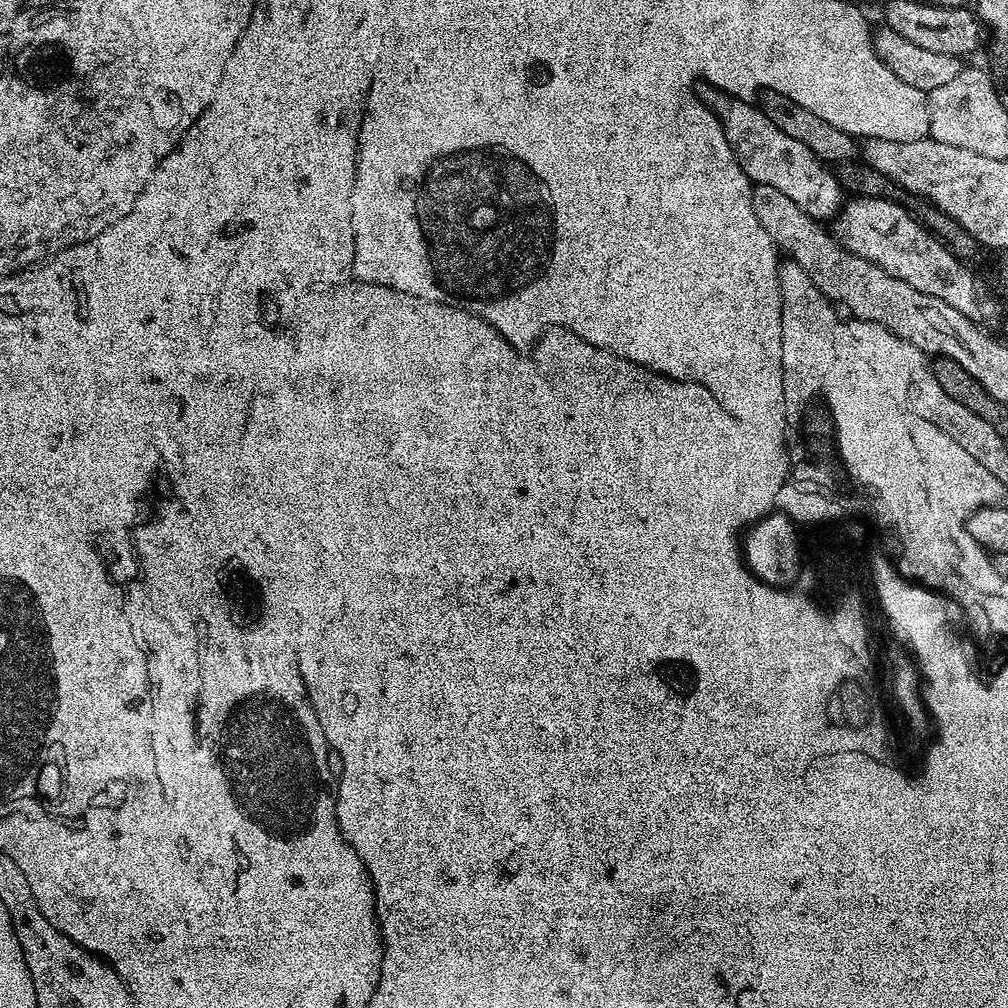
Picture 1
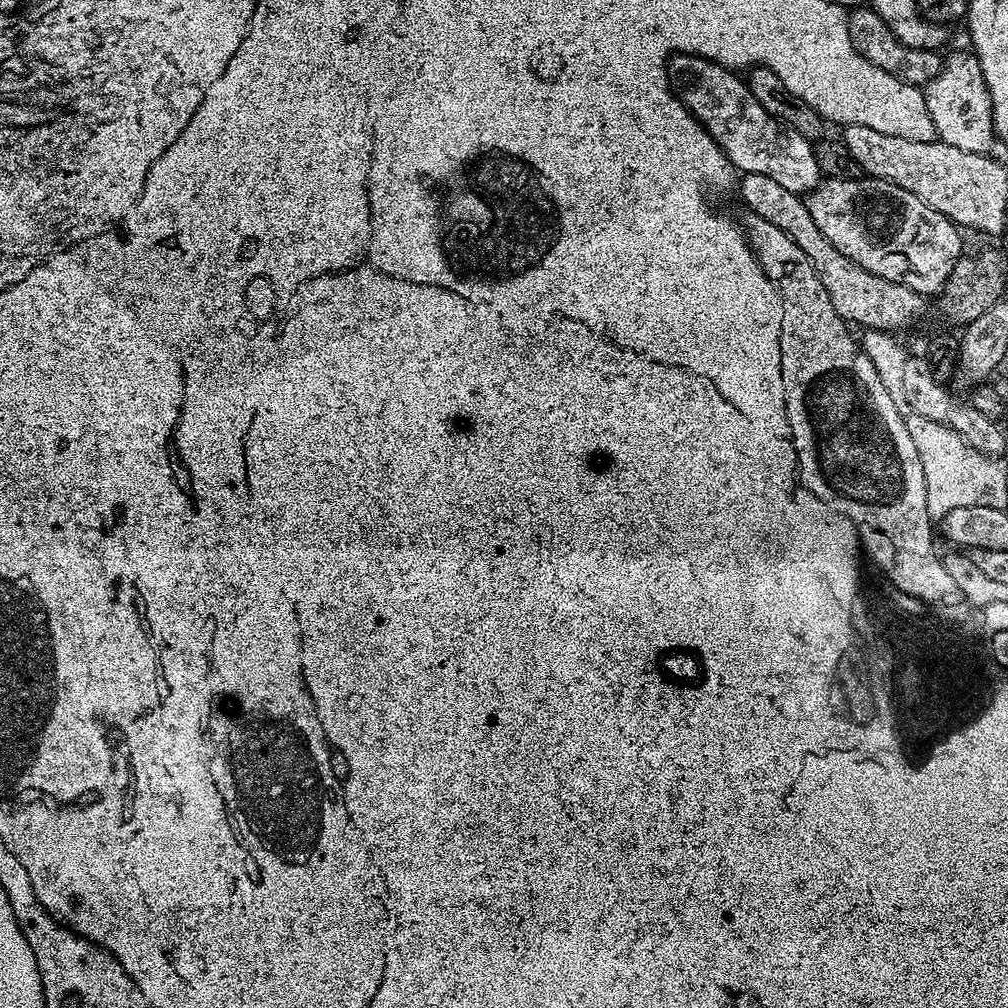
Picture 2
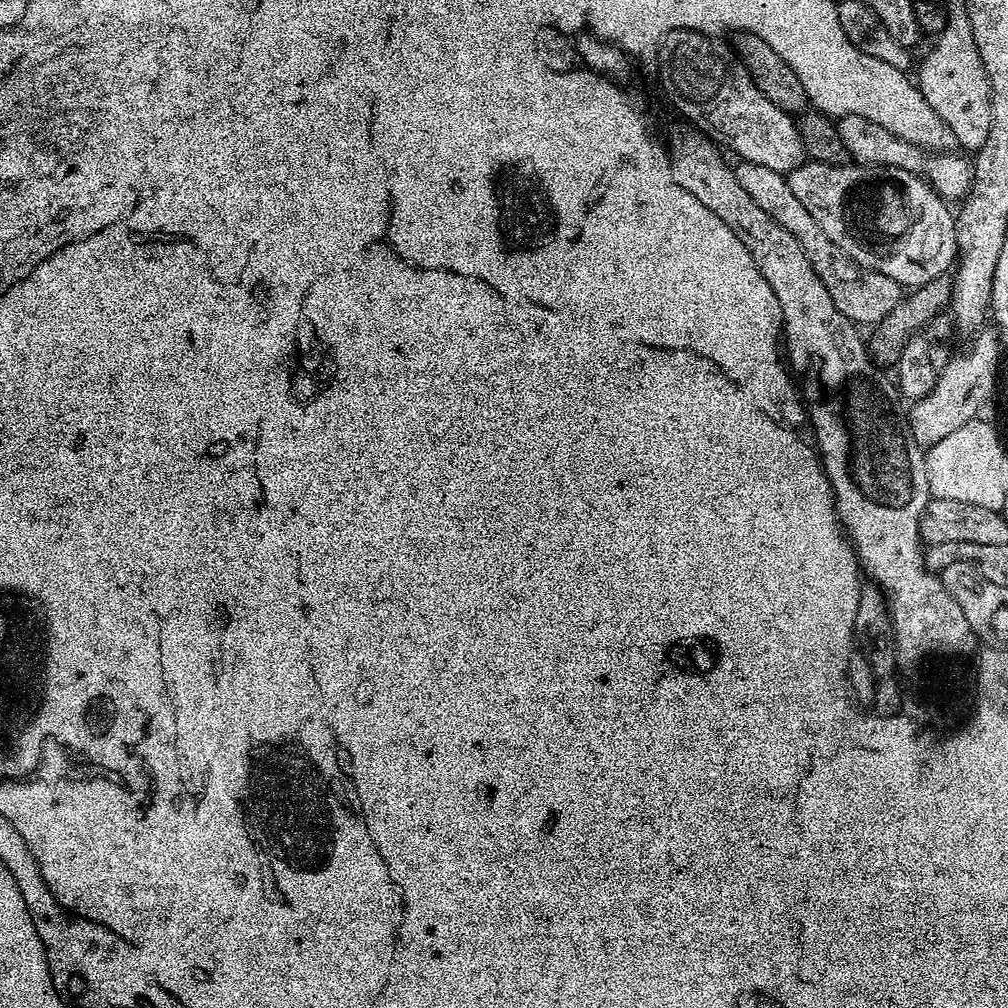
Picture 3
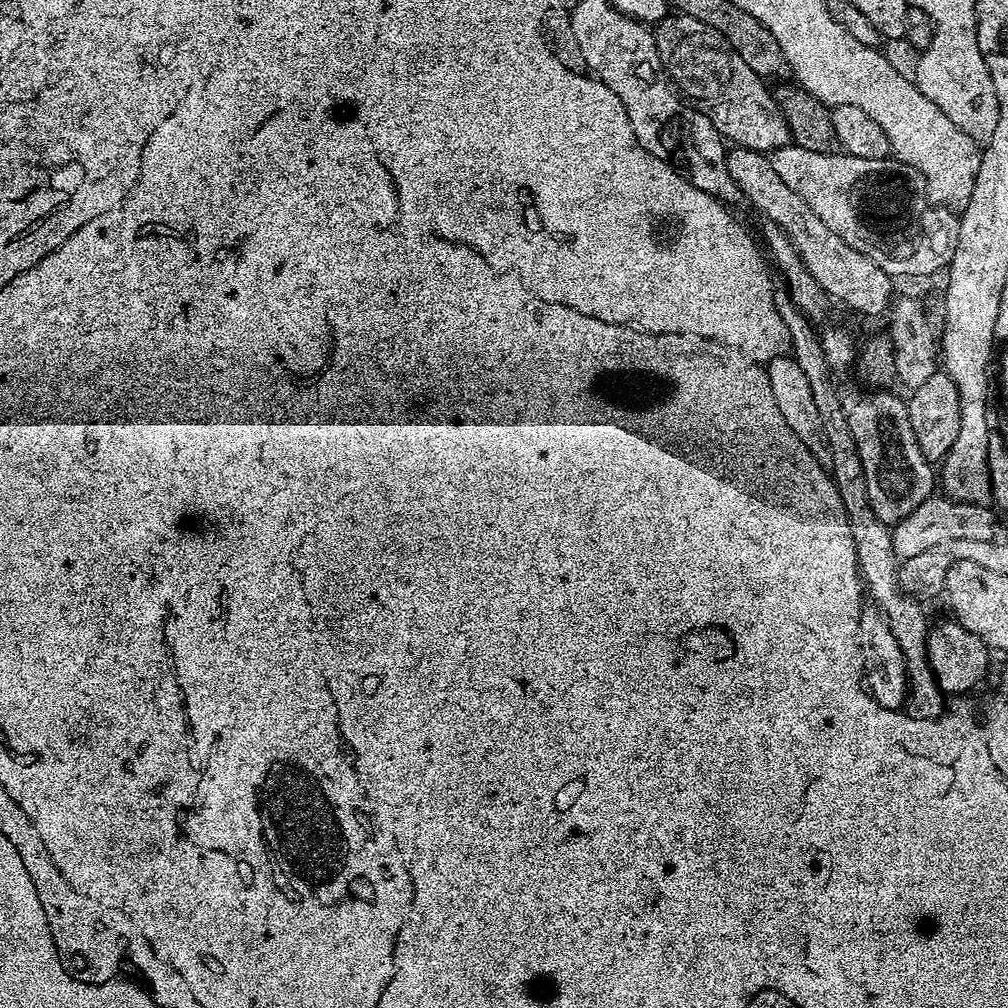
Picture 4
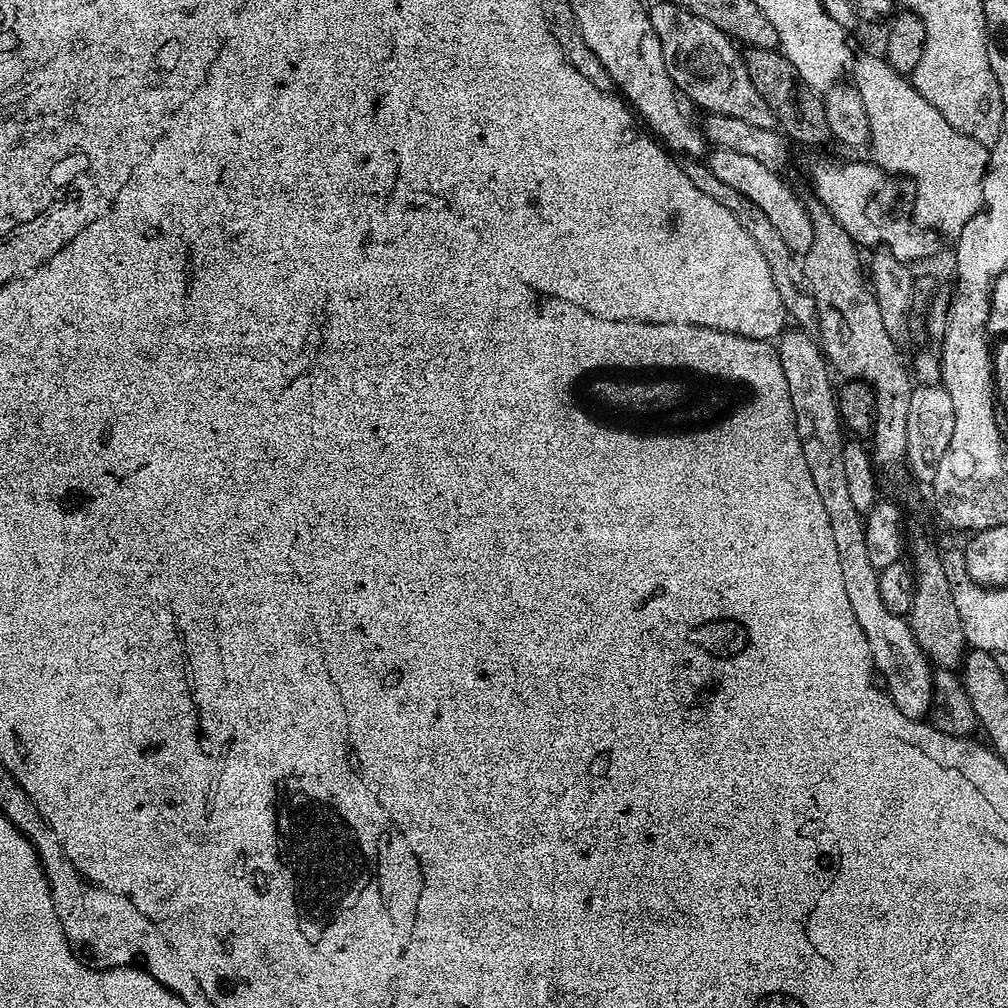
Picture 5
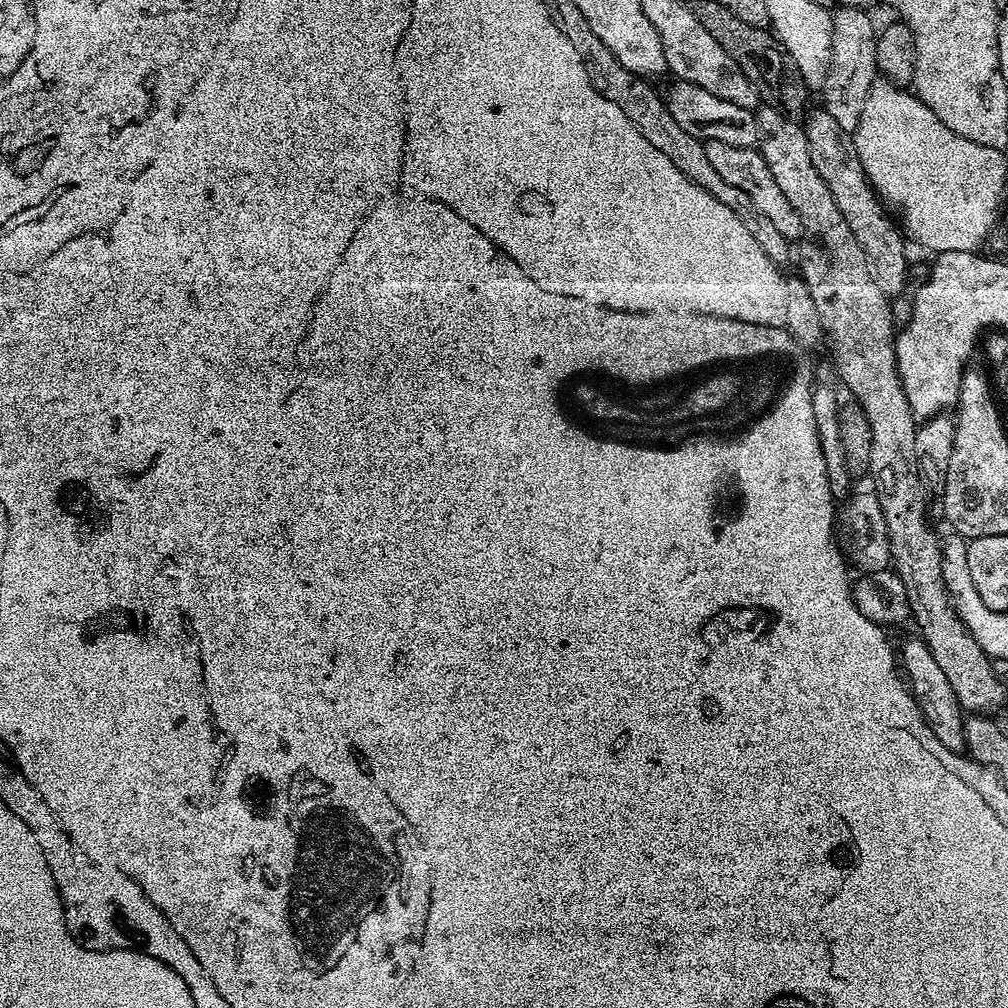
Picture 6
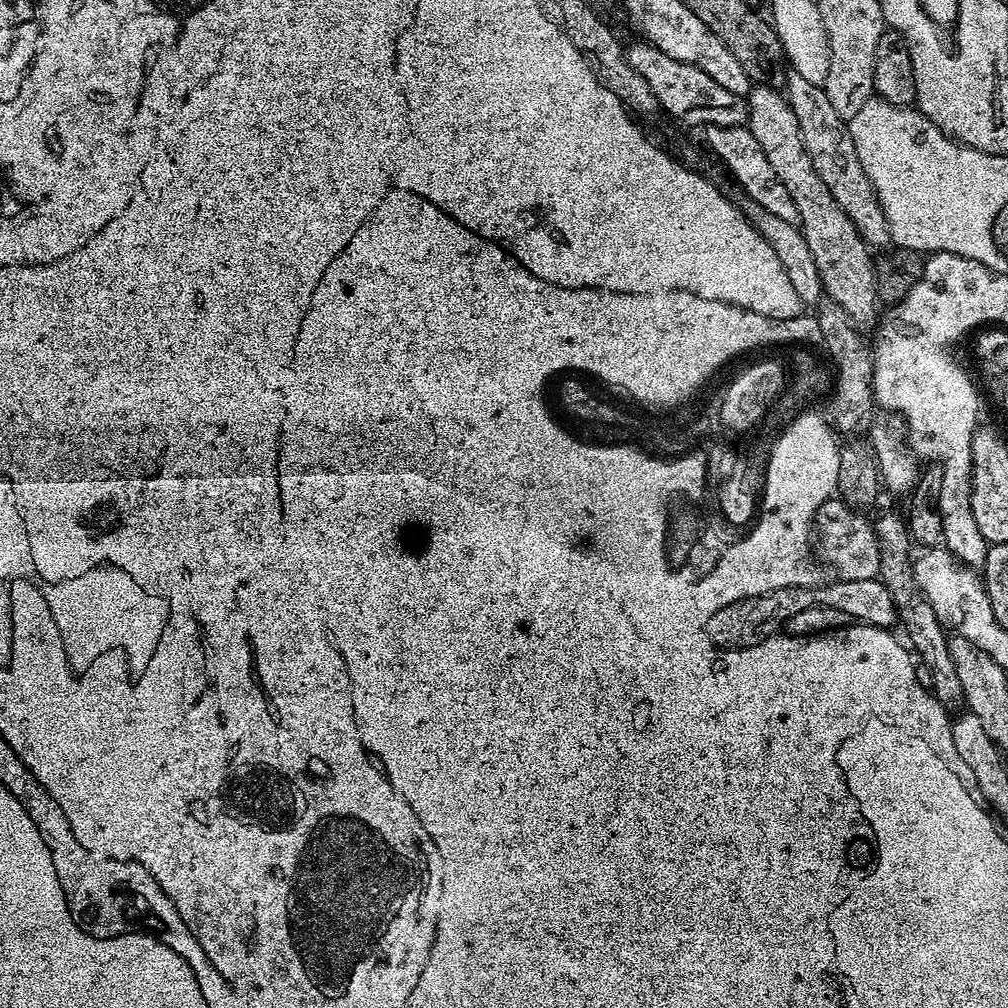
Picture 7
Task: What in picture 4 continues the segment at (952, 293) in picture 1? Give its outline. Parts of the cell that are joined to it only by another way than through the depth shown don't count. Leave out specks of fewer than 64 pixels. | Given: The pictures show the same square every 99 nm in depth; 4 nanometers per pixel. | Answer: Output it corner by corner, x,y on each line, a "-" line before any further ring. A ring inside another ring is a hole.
791,142
770,153
770,159
782,182
786,182
818,218
846,242
846,246
854,246
858,254
866,254
866,258
870,258
874,266
882,266
888,276
932,276
935,272
943,273
954,258
960,217
953,209
933,203
922,174
918,174
914,166
906,166
895,158
854,158
840,152
814,154
814,150
806,150

